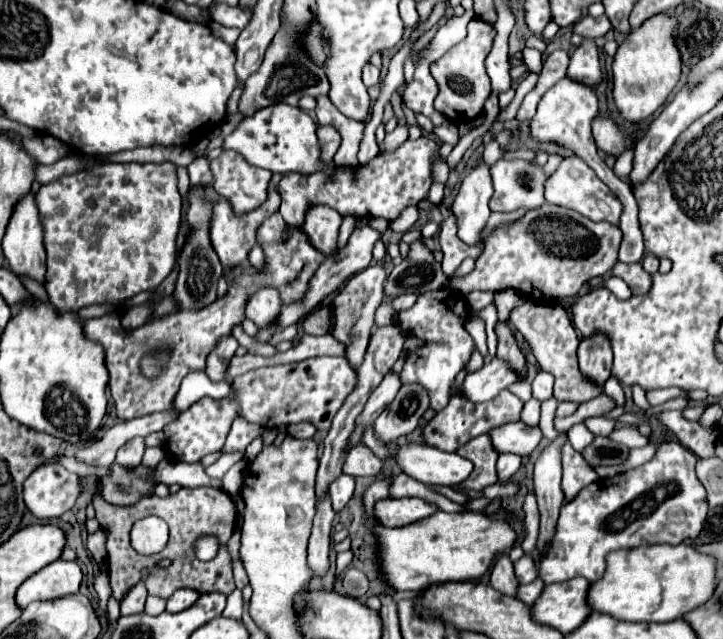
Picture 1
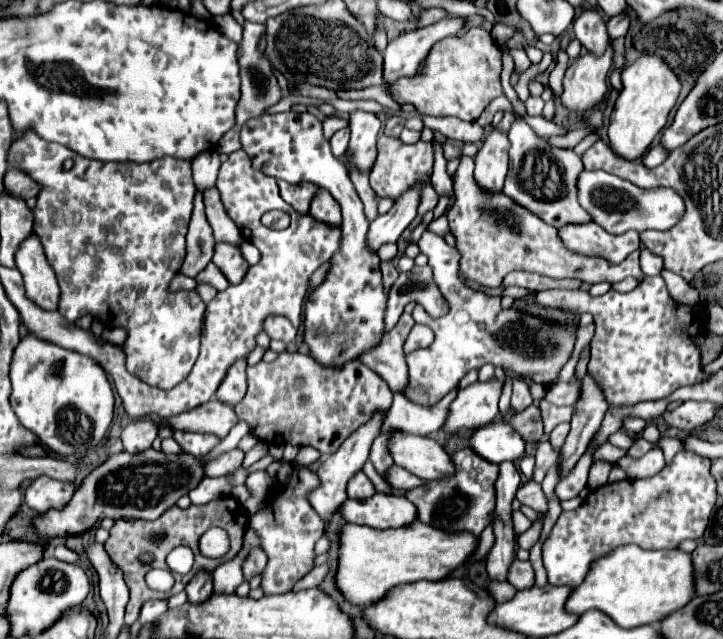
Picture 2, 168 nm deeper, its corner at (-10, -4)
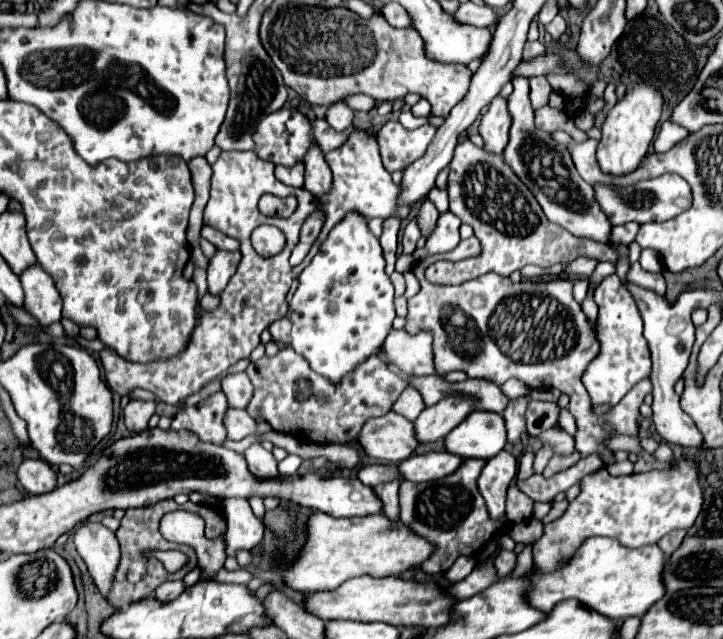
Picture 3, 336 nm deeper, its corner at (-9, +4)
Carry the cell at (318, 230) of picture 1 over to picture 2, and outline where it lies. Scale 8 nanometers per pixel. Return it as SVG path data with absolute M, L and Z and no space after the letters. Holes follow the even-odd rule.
M327 190L317 192L317 196L311 202L309 214L319 222L325 222L325 224L331 224L337 228L341 226L341 208Z

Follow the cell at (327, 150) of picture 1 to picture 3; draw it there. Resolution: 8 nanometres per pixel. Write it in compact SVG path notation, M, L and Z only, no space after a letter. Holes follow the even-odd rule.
M342 100L342 102L334 102L334 104L326 110L324 118L326 118L326 122L328 122L334 130L342 132L344 128L348 128L348 126L352 124L352 120L354 120L354 110L352 110L344 100Z

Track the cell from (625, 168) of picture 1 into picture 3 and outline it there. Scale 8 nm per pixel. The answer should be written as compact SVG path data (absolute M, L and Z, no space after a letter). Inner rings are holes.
M666 120L660 128L660 134L658 134L656 142L654 142L654 150L656 152L668 152L678 140L684 140L686 136L688 136L686 128L680 128L672 120Z

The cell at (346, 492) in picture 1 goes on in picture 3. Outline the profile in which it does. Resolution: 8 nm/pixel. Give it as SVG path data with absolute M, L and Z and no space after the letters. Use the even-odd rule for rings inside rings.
M370 464L360 468L358 472L358 480L370 488L390 482L390 480L398 480L402 482L404 476L398 472L398 464Z

